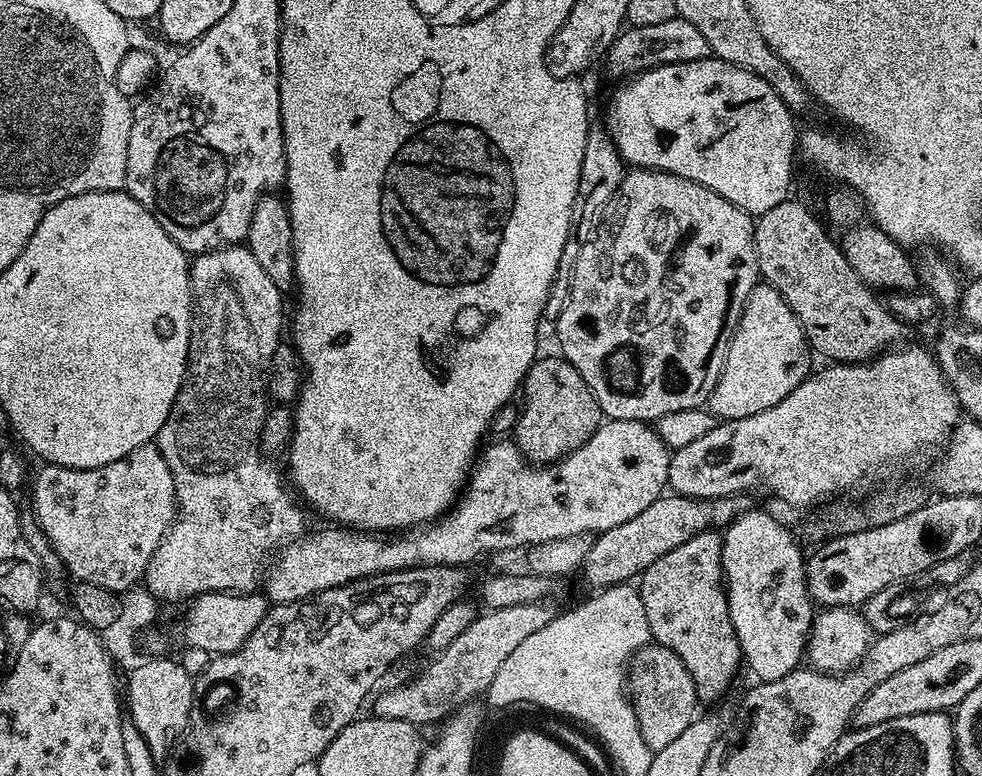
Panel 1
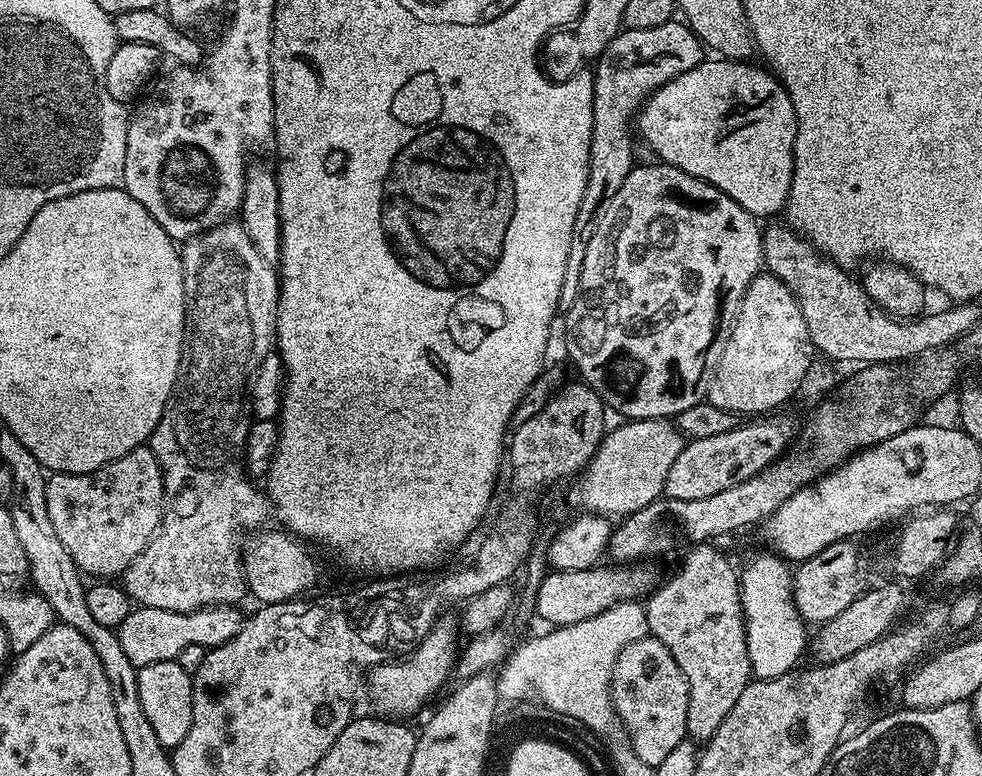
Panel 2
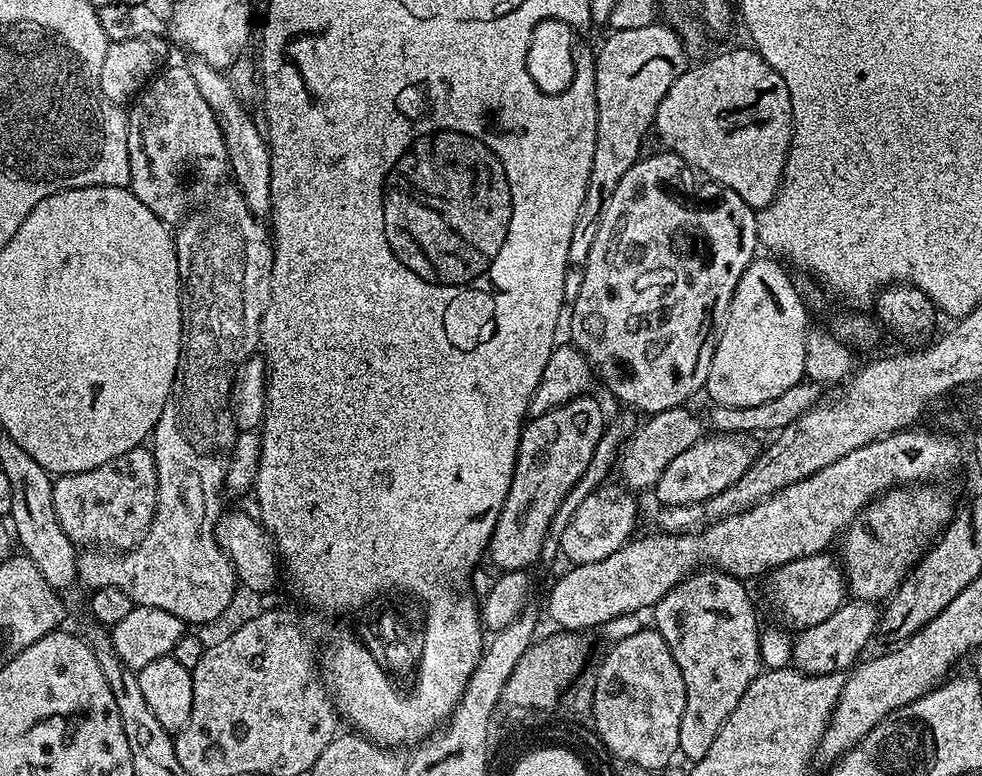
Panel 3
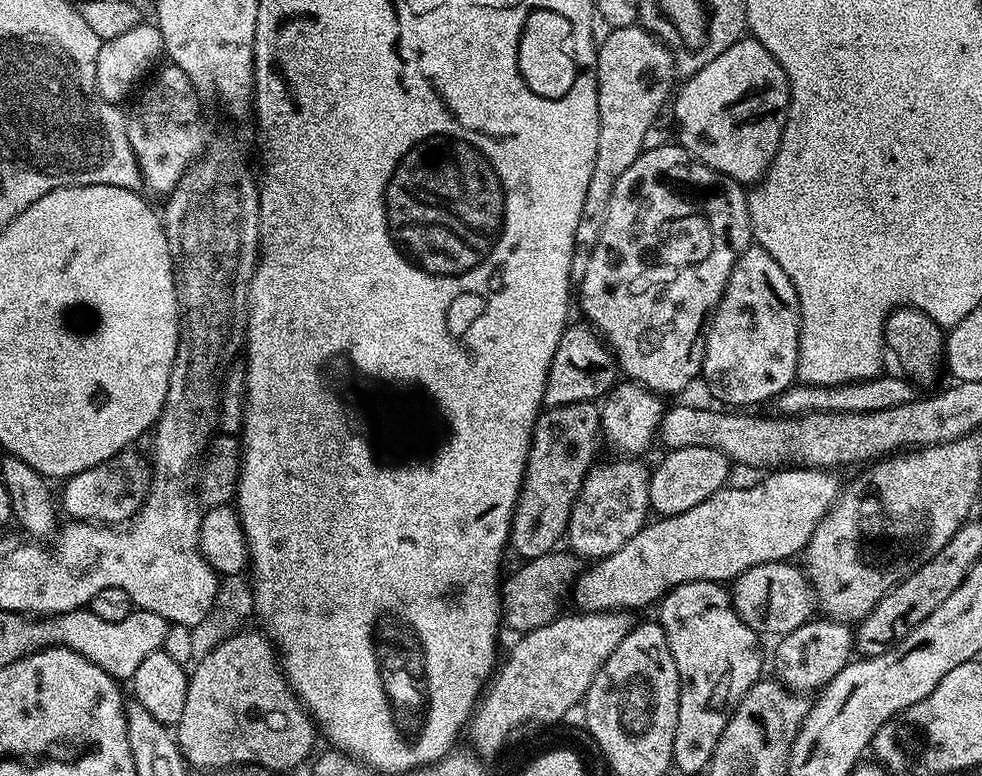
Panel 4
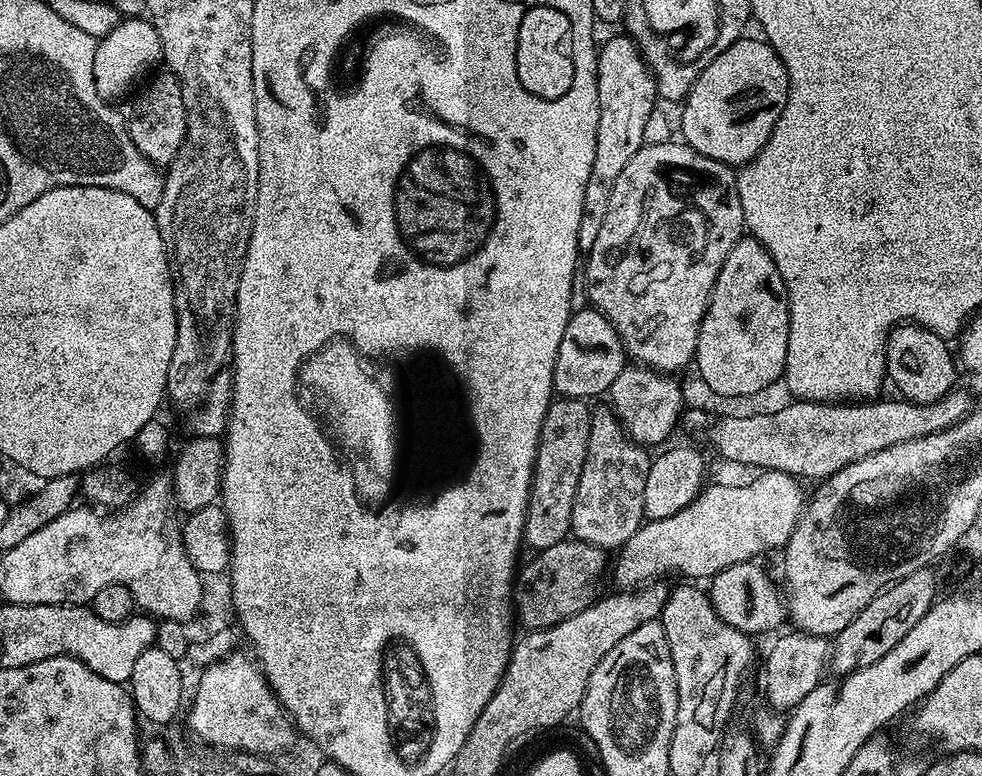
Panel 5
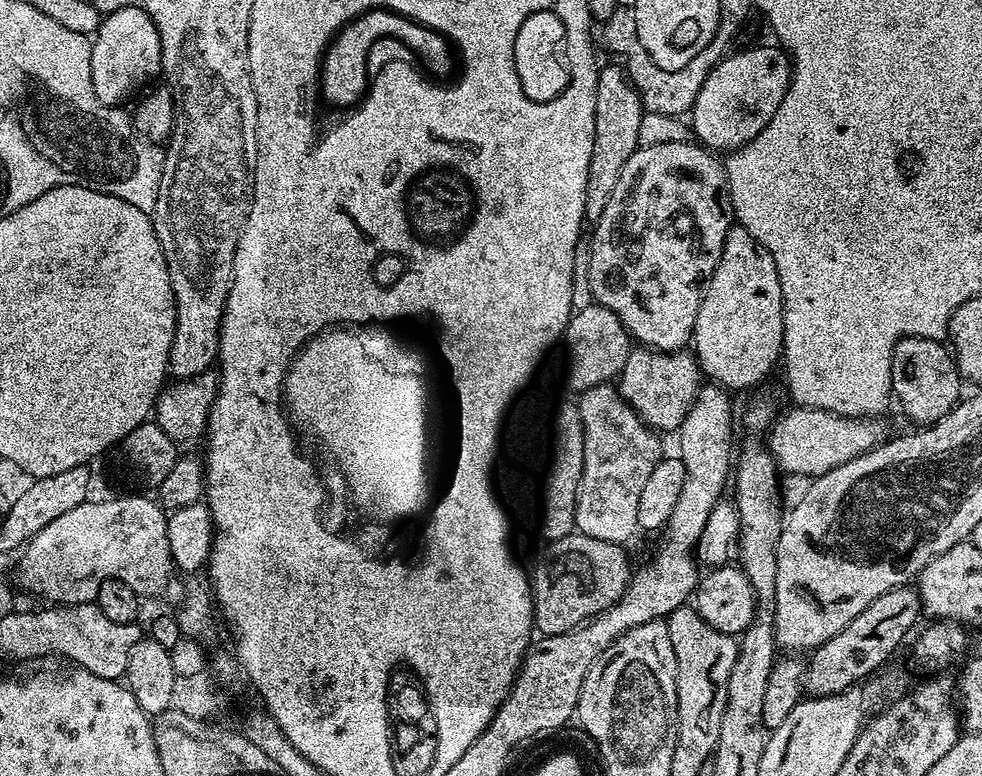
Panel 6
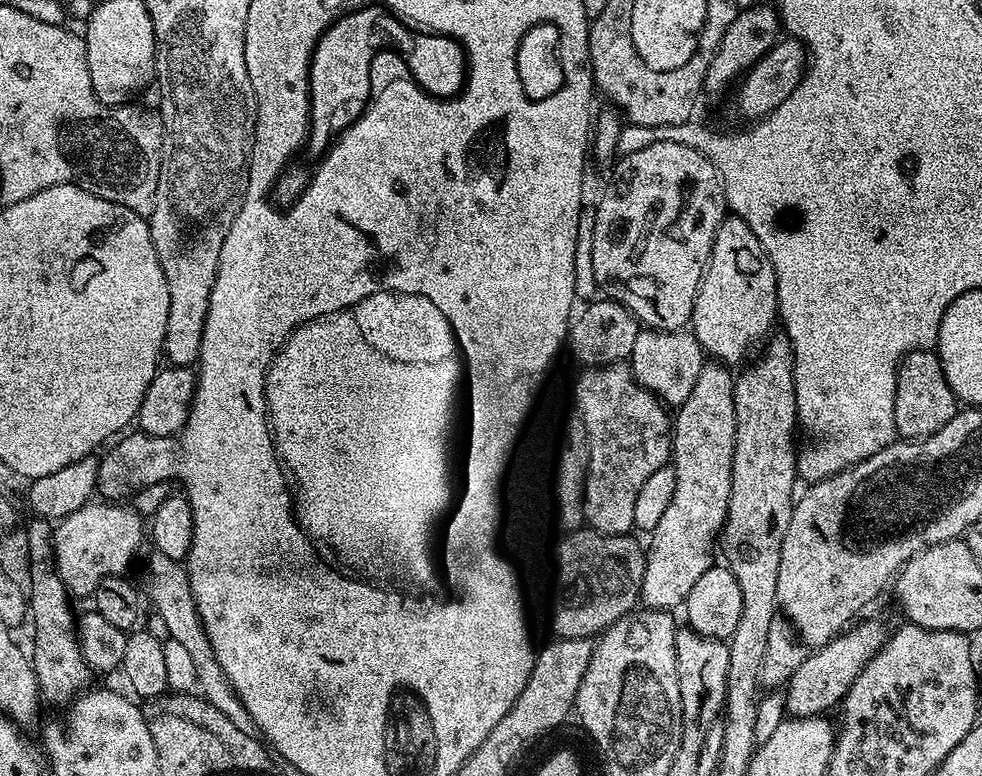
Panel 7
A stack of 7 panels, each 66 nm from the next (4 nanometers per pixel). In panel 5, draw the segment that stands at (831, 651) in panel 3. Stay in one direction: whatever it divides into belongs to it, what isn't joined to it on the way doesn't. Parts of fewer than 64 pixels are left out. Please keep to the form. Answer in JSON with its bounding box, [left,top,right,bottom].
[764,630,830,713]

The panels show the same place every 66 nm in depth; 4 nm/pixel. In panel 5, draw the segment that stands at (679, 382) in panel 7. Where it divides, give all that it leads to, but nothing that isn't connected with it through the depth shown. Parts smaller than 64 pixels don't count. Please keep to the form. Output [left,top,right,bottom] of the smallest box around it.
[606,362,686,444]

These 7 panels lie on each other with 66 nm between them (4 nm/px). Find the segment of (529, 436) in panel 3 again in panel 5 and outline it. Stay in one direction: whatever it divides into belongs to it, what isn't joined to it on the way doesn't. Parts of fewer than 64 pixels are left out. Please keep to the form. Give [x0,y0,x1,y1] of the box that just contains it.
[523,399,592,550]

